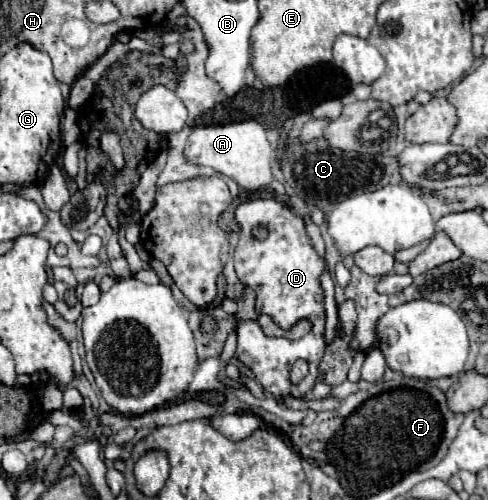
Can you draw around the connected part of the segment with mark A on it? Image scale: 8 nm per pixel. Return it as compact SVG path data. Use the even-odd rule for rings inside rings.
M257 120L197 126L193 128L185 144L185 156L189 162L211 166L213 170L233 178L245 190L259 190L269 186L269 182L273 180L269 166L271 154L273 150L269 146L265 128Z

